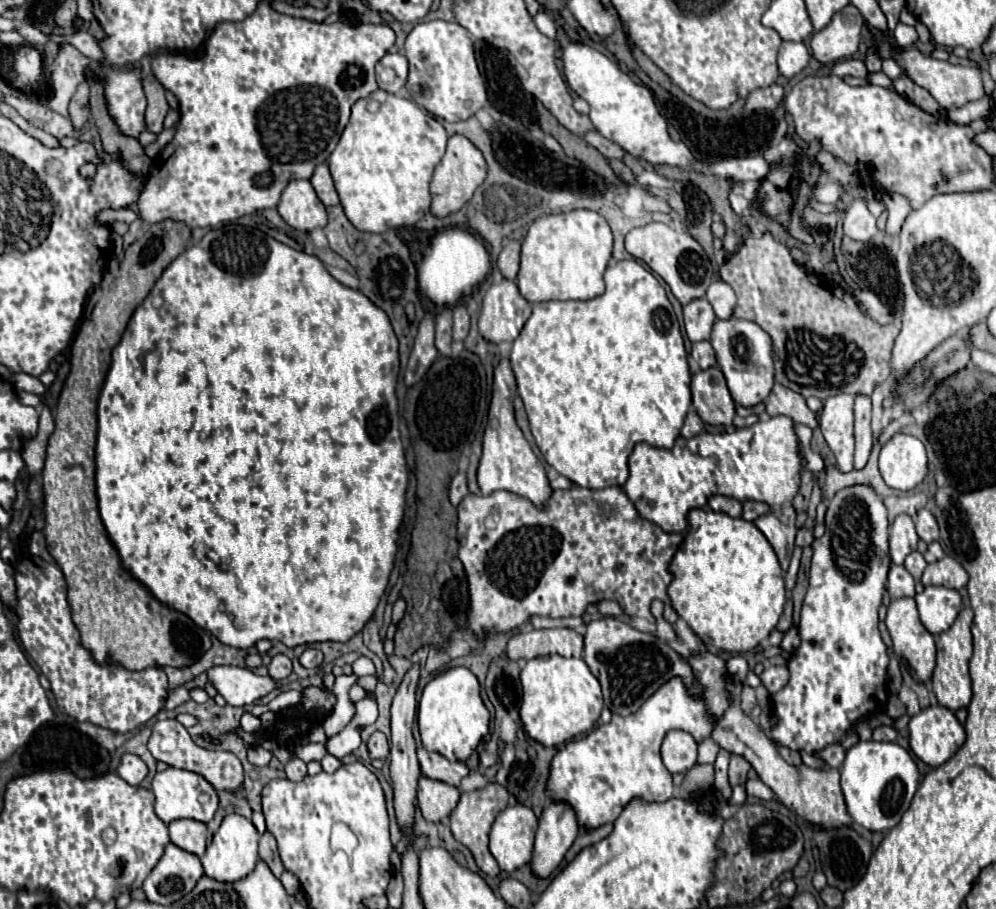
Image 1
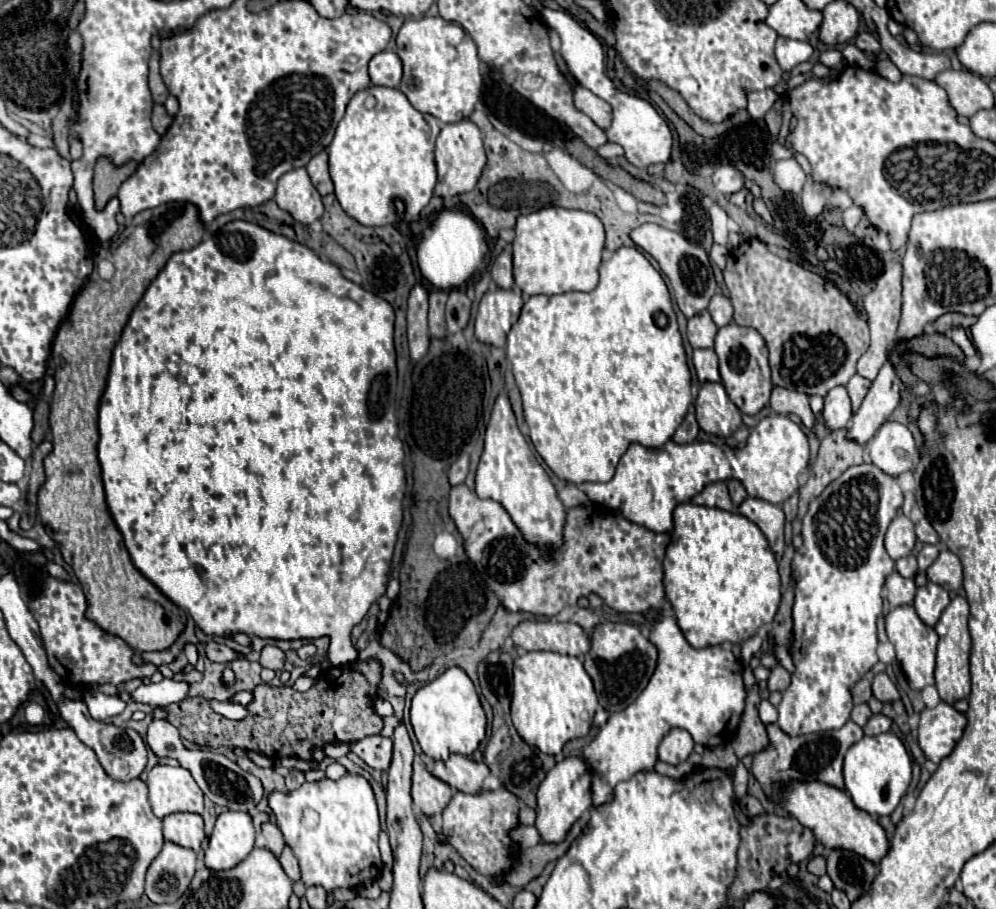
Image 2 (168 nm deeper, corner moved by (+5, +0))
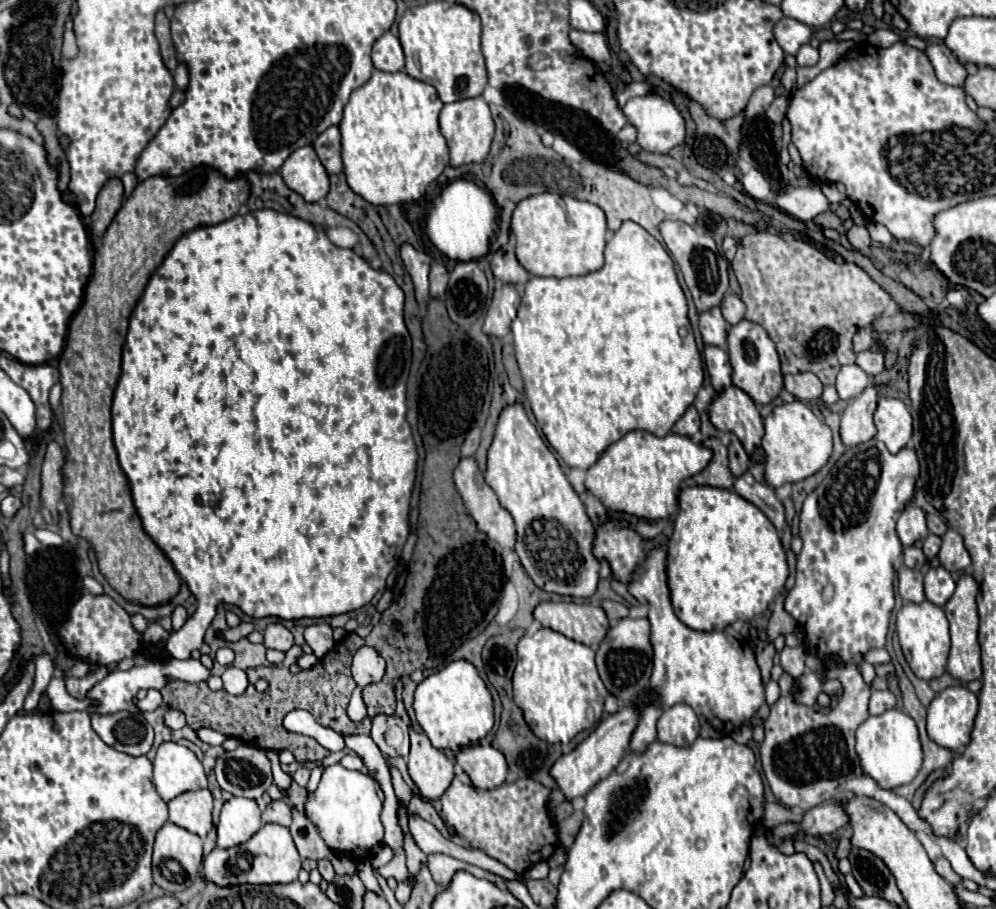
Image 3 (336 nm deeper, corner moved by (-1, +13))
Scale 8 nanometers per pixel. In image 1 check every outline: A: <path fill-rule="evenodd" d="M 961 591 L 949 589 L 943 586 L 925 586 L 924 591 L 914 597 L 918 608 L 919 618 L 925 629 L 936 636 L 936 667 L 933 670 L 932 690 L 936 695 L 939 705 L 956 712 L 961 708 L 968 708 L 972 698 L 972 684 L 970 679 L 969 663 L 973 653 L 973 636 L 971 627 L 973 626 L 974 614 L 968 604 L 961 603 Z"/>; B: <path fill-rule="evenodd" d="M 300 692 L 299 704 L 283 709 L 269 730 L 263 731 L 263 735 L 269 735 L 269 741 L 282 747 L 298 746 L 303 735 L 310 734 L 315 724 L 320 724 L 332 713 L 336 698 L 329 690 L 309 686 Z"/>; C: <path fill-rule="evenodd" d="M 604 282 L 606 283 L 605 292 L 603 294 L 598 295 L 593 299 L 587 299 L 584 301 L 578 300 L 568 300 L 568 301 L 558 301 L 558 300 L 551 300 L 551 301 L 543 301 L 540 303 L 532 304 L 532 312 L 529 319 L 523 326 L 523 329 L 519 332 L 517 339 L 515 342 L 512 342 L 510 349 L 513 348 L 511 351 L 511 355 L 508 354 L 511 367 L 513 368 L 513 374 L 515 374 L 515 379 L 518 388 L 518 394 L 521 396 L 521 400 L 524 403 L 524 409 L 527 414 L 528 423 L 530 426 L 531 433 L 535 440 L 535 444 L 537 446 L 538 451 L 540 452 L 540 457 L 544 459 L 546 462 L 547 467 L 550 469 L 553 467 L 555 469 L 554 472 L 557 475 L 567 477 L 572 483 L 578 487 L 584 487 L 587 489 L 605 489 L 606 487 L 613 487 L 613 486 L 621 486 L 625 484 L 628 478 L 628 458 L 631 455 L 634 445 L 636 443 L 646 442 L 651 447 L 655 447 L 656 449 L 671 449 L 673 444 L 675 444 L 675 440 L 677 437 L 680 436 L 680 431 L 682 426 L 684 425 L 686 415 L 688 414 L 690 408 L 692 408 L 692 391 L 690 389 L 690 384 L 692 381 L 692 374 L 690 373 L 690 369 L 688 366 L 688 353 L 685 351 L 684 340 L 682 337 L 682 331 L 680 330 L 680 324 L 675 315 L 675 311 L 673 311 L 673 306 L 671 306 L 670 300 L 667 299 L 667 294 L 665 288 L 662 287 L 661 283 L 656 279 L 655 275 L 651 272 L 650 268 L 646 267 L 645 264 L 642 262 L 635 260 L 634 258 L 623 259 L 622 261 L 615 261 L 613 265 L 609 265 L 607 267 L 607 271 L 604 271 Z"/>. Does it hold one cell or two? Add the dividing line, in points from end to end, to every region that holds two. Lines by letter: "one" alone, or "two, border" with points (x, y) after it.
A: two, border (963, 604), (951, 624), (936, 636)
B: one
C: one

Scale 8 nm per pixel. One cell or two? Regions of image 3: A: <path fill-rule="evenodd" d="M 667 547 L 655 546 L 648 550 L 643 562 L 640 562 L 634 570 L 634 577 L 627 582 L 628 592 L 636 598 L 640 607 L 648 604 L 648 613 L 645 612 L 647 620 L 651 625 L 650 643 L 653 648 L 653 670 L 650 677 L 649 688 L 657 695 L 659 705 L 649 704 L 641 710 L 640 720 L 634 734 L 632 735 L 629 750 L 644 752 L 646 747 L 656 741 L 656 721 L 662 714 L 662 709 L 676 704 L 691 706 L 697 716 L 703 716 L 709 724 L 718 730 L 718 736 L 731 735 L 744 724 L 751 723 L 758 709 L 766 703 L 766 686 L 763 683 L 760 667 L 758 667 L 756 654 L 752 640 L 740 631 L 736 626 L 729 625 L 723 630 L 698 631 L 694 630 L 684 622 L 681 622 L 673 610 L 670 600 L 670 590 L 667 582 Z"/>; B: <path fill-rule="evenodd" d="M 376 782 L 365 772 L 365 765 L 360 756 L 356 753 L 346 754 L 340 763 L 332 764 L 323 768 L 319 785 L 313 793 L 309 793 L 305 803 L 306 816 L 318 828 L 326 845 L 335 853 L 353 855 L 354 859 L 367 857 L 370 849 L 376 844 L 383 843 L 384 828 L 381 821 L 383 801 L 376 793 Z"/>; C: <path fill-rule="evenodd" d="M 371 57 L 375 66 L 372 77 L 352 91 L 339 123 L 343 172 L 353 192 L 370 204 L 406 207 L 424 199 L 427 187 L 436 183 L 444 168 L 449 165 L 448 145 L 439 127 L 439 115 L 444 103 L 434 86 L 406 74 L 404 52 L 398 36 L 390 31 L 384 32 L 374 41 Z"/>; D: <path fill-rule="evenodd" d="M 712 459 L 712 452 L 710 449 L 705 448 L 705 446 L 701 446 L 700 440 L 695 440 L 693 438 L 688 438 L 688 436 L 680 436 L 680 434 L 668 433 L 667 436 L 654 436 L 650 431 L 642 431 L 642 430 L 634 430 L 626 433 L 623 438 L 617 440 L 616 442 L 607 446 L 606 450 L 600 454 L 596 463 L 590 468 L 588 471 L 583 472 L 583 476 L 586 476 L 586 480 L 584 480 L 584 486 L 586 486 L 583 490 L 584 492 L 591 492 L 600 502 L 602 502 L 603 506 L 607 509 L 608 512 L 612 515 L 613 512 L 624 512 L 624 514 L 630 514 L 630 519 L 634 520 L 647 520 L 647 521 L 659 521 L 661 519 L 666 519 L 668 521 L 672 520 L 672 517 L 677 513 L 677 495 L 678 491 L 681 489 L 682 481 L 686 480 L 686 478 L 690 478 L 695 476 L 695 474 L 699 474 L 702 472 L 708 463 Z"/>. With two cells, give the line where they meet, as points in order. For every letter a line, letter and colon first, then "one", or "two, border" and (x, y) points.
A: one
B: two, border (338, 763), (349, 769), (364, 771)
C: two, border (375, 69), (392, 72), (404, 71)
D: one

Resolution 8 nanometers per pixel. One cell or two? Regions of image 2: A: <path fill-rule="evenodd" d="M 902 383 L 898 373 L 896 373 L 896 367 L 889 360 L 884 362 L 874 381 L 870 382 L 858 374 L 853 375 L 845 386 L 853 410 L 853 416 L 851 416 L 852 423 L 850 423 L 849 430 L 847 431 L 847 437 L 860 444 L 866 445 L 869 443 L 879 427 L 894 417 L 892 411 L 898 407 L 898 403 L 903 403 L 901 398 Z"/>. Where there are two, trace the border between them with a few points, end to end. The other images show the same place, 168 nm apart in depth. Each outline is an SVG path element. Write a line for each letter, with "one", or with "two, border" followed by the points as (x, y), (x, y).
A: two, border (871, 382), (862, 402), (853, 412)

